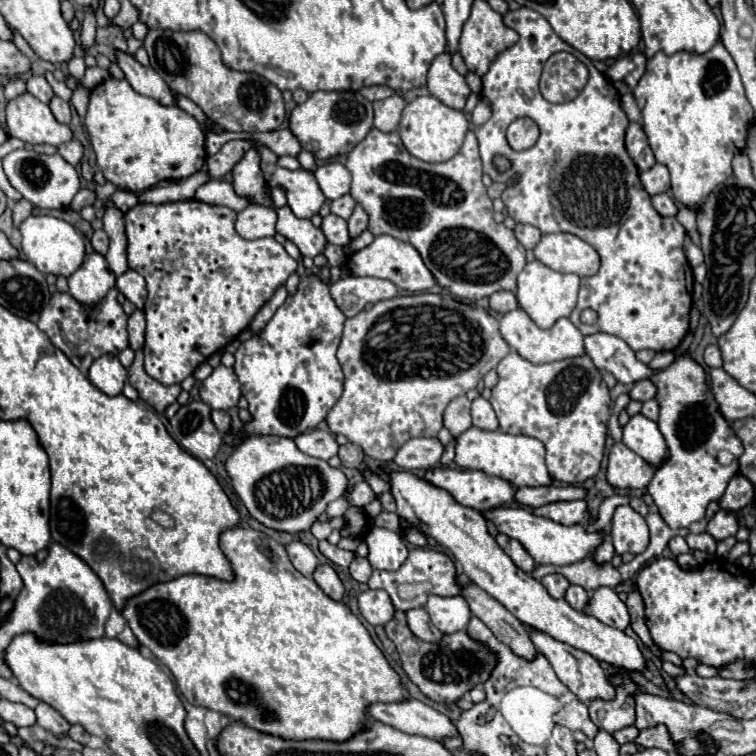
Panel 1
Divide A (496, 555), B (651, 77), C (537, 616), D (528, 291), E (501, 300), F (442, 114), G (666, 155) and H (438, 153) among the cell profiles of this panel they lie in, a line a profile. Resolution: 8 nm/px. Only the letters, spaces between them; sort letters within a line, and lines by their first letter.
A C
B G
D
E
F H

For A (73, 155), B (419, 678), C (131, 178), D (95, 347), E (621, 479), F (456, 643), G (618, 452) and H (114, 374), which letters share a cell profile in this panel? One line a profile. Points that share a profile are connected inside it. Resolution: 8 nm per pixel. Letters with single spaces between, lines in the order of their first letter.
A
B F
C
D
E G
H

